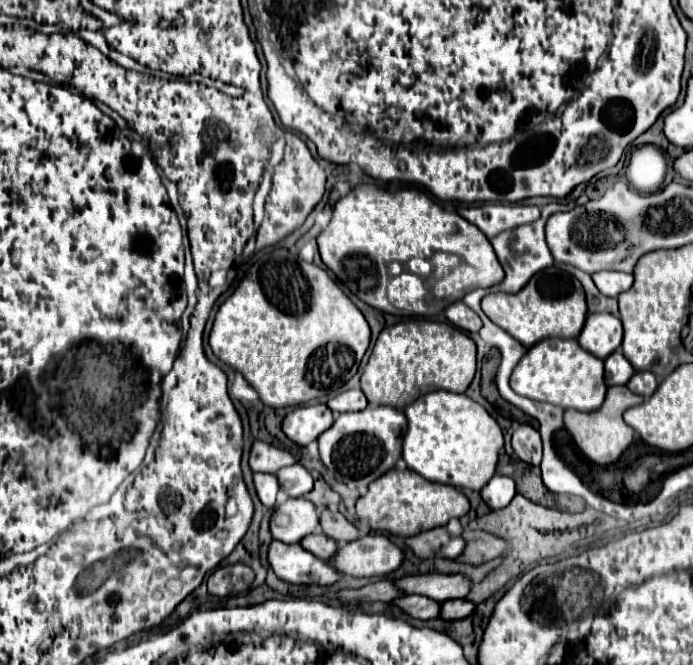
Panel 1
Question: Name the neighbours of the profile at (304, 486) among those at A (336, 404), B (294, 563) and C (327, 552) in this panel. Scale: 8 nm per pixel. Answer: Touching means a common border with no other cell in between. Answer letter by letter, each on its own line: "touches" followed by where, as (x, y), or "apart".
A: apart
B: apart
C: apart

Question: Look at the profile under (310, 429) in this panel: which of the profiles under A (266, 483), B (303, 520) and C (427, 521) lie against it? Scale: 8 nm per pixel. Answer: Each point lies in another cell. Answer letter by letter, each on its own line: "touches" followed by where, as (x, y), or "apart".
A: apart
B: apart
C: apart

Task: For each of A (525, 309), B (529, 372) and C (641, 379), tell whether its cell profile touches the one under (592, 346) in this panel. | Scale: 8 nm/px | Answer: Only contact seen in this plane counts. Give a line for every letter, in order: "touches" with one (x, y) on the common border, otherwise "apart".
A: touches (582, 326)
B: touches (588, 351)
C: apart

